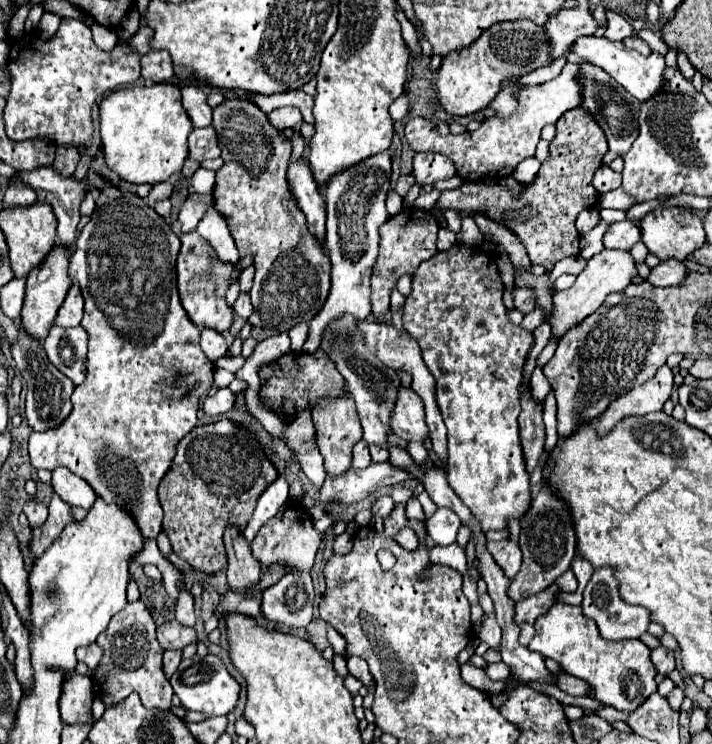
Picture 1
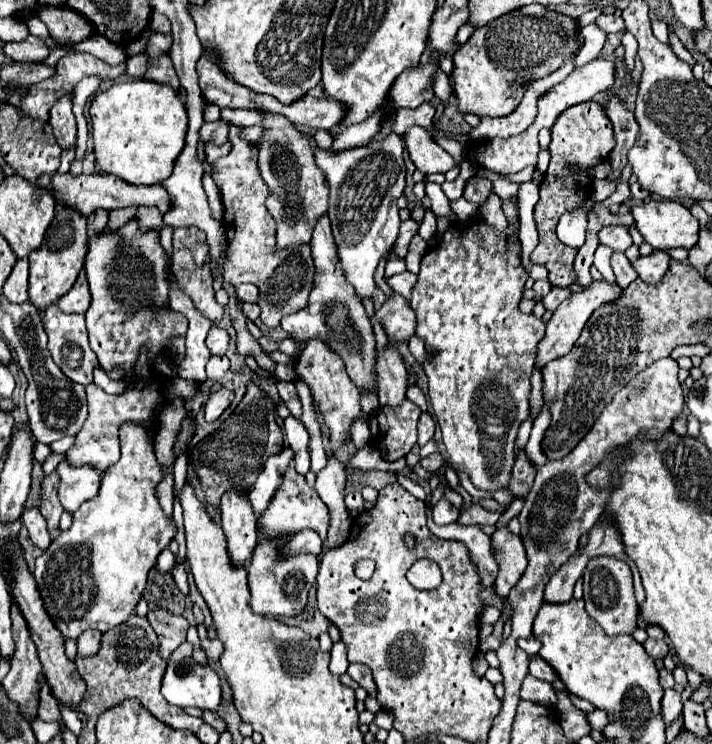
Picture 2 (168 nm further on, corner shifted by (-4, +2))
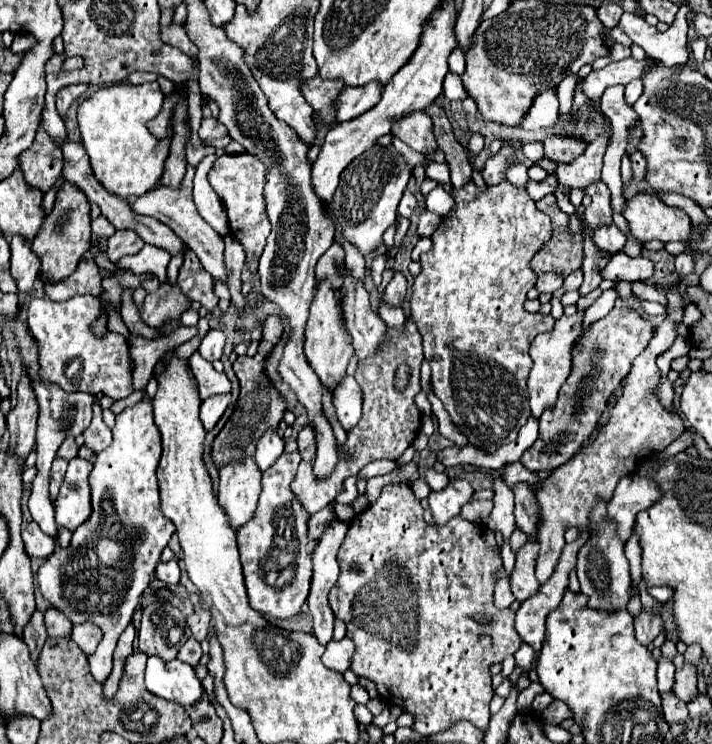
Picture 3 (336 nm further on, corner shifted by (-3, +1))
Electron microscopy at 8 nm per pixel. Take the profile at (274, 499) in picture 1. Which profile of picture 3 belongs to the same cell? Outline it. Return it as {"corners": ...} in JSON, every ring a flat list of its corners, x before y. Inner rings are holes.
{"corners":[[267,429,259,441,257,441,257,449,255,449,255,463,259,465,259,469,267,469,271,467,283,453,283,439,277,435,275,429]]}

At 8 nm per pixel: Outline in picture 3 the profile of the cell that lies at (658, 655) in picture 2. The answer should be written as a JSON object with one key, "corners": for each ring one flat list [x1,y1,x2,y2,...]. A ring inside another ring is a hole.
{"corners":[[641,609,639,615,635,617,637,641,643,645,649,645,661,631,663,631,661,615,651,615,647,609]]}

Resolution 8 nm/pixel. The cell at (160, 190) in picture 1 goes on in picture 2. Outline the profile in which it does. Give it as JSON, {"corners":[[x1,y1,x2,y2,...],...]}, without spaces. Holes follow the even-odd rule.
{"corners":[[140,206,136,212,136,218,140,224,148,228,160,228,162,226,162,212,158,212,156,206]]}

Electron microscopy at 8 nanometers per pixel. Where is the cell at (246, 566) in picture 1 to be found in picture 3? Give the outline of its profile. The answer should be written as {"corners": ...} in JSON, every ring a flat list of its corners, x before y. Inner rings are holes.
{"corners":[[251,457,229,461,219,471,219,501,229,515,233,529,247,523,261,495,261,471]]}

